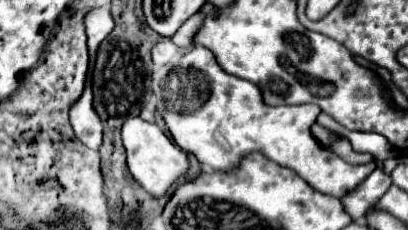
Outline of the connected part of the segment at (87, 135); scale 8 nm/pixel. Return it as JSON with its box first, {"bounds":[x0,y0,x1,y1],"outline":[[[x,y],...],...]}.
{"bounds":[71,88,103,150],"outline":[[[85,88],[83,96],[71,108],[71,126],[77,138],[85,146],[99,150],[101,138],[103,138],[103,126],[101,126],[101,120],[97,118],[97,112],[93,110],[93,96],[87,90],[89,88]]]}

